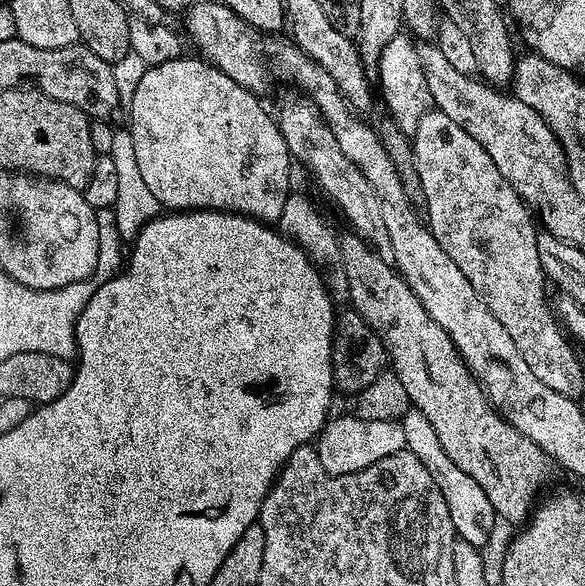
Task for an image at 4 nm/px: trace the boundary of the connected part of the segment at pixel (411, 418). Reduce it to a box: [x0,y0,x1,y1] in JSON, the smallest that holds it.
[399,406,497,548]

